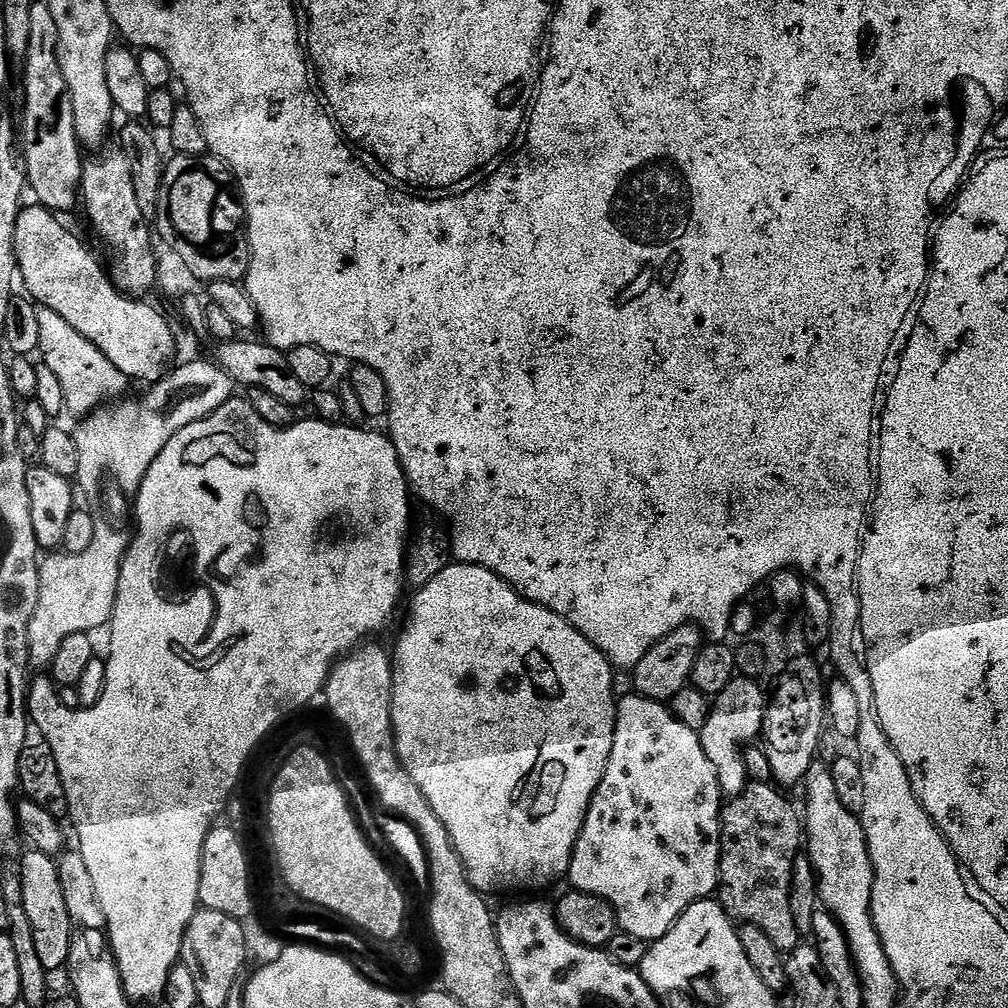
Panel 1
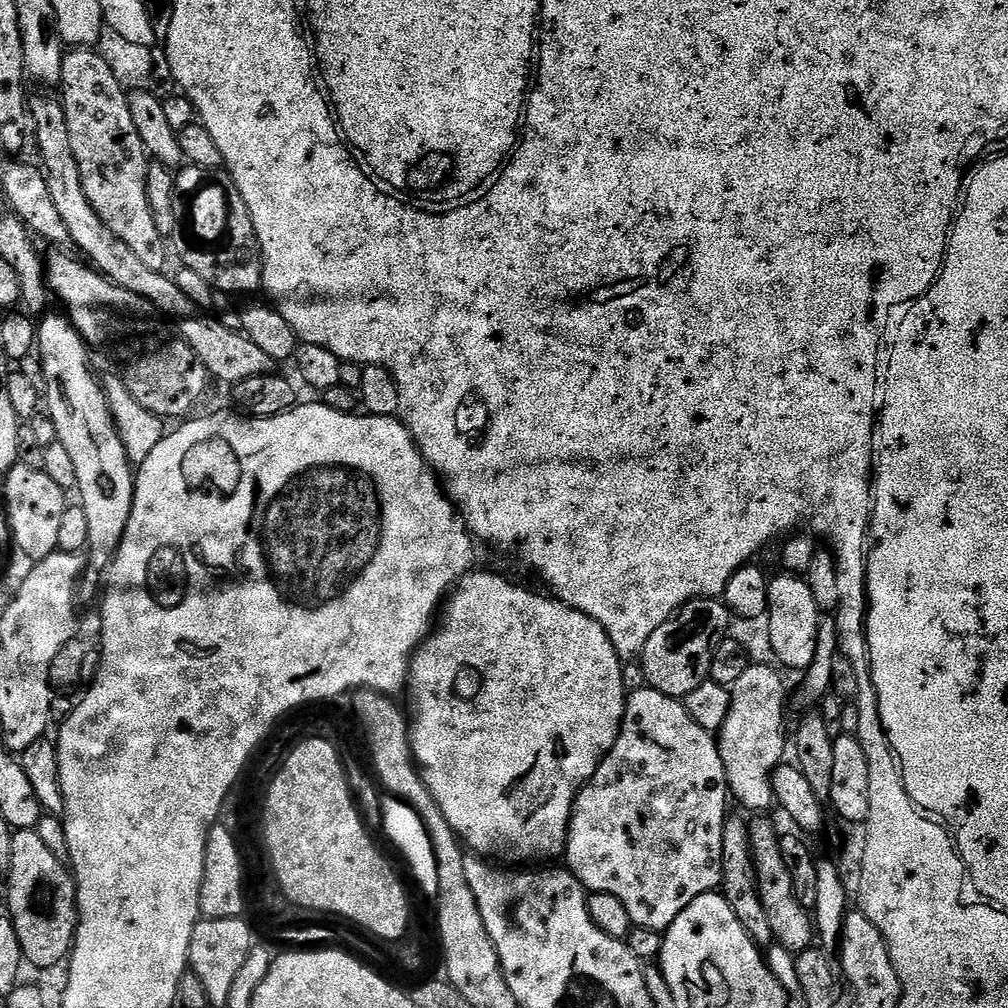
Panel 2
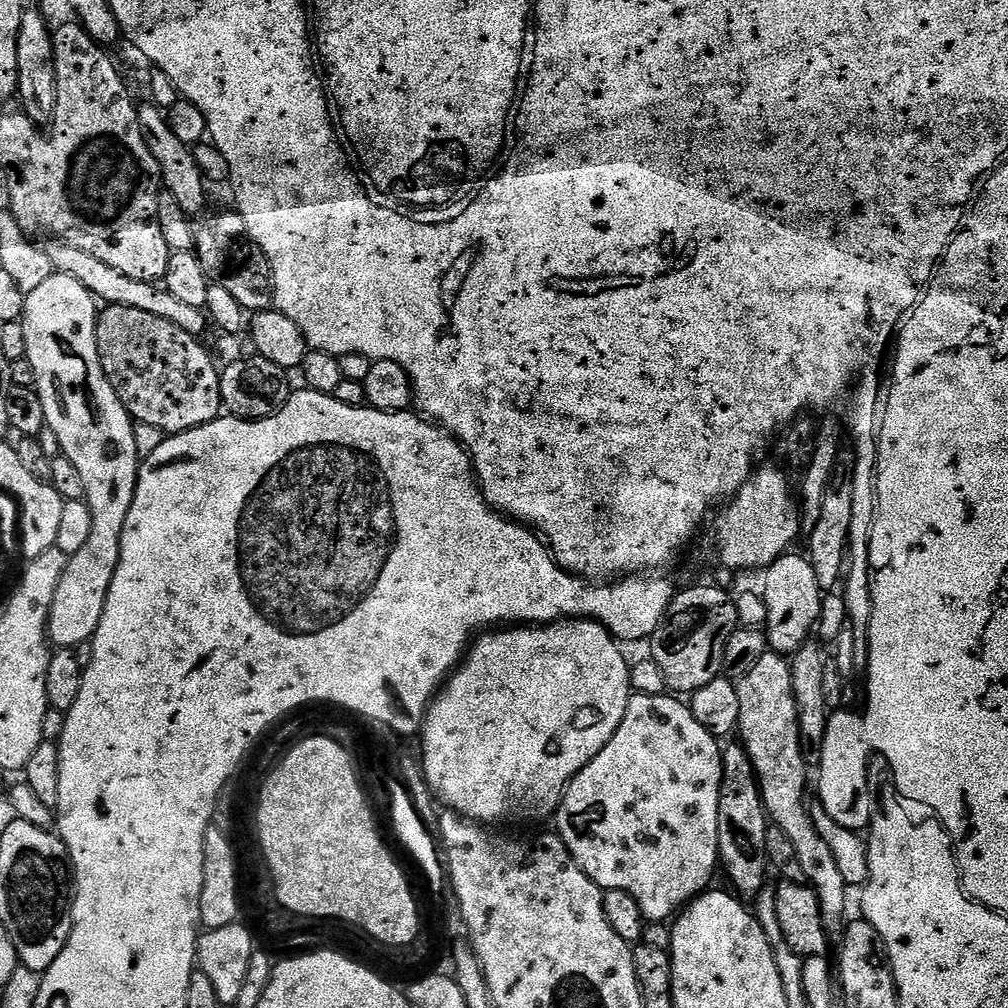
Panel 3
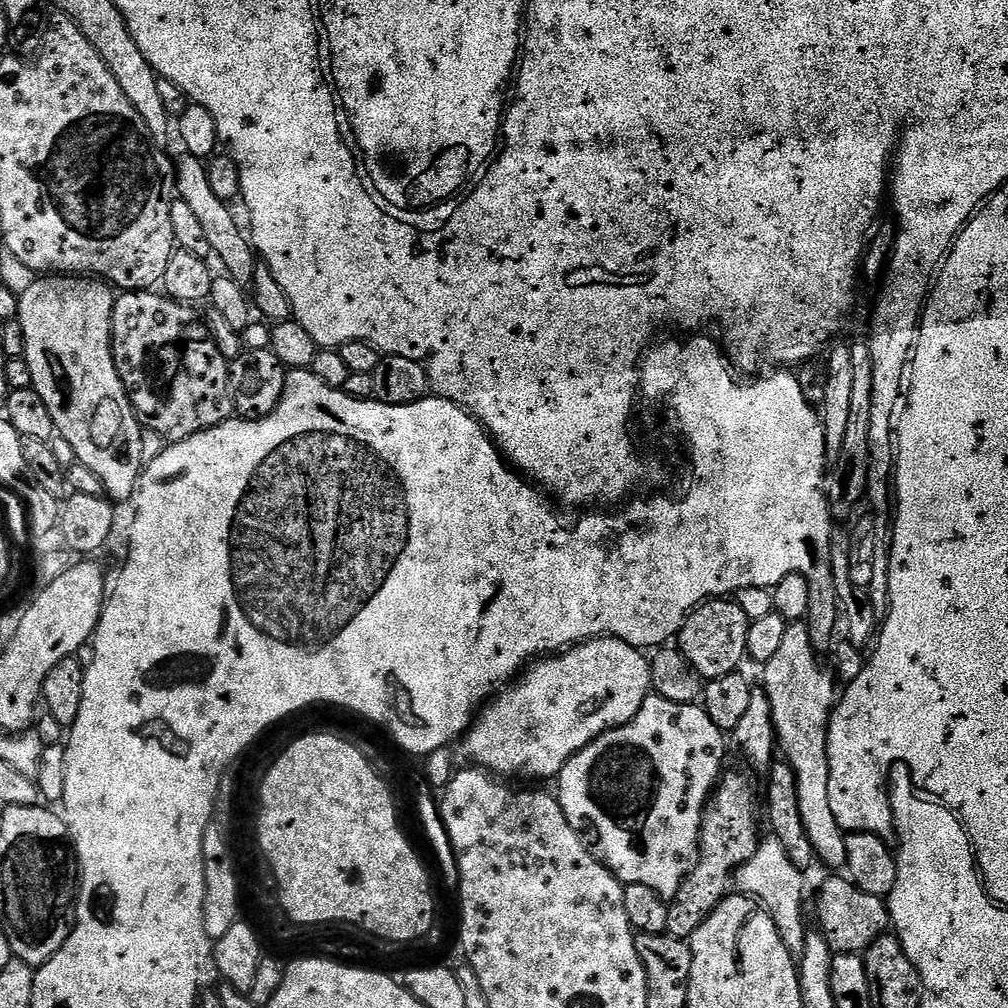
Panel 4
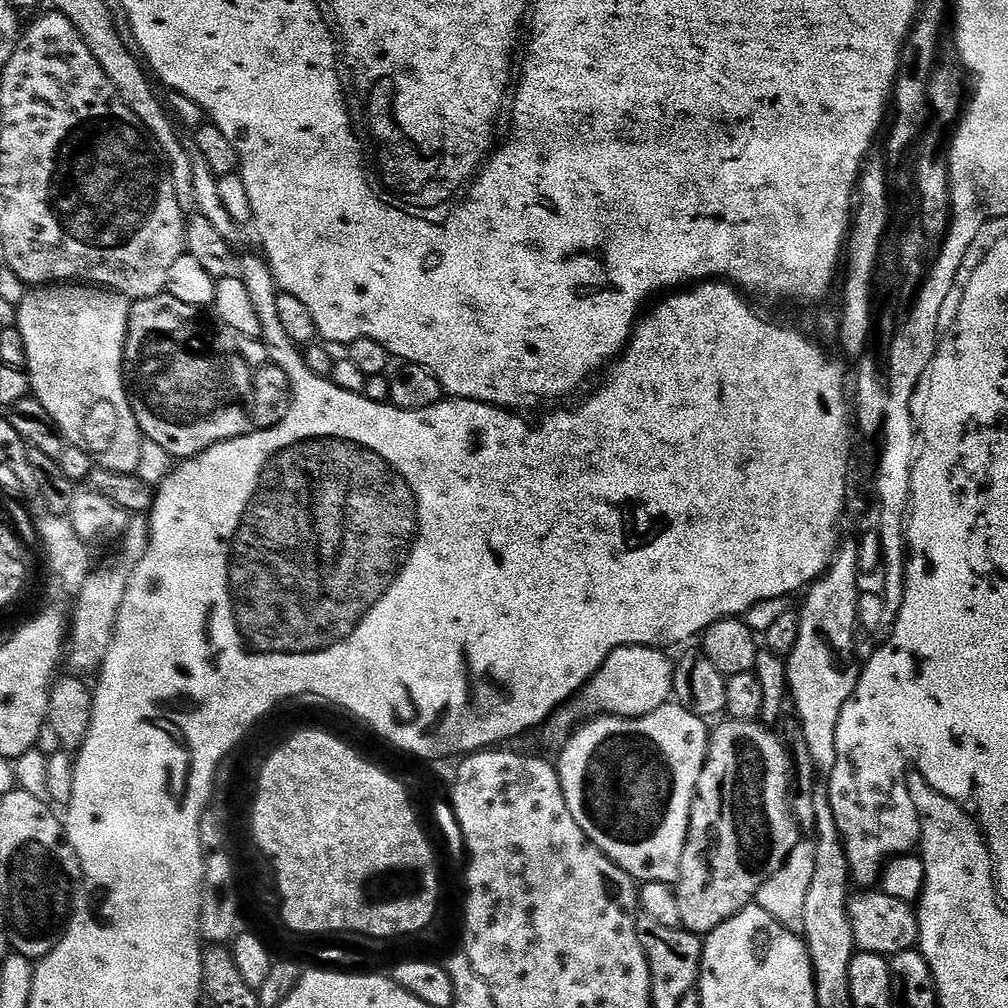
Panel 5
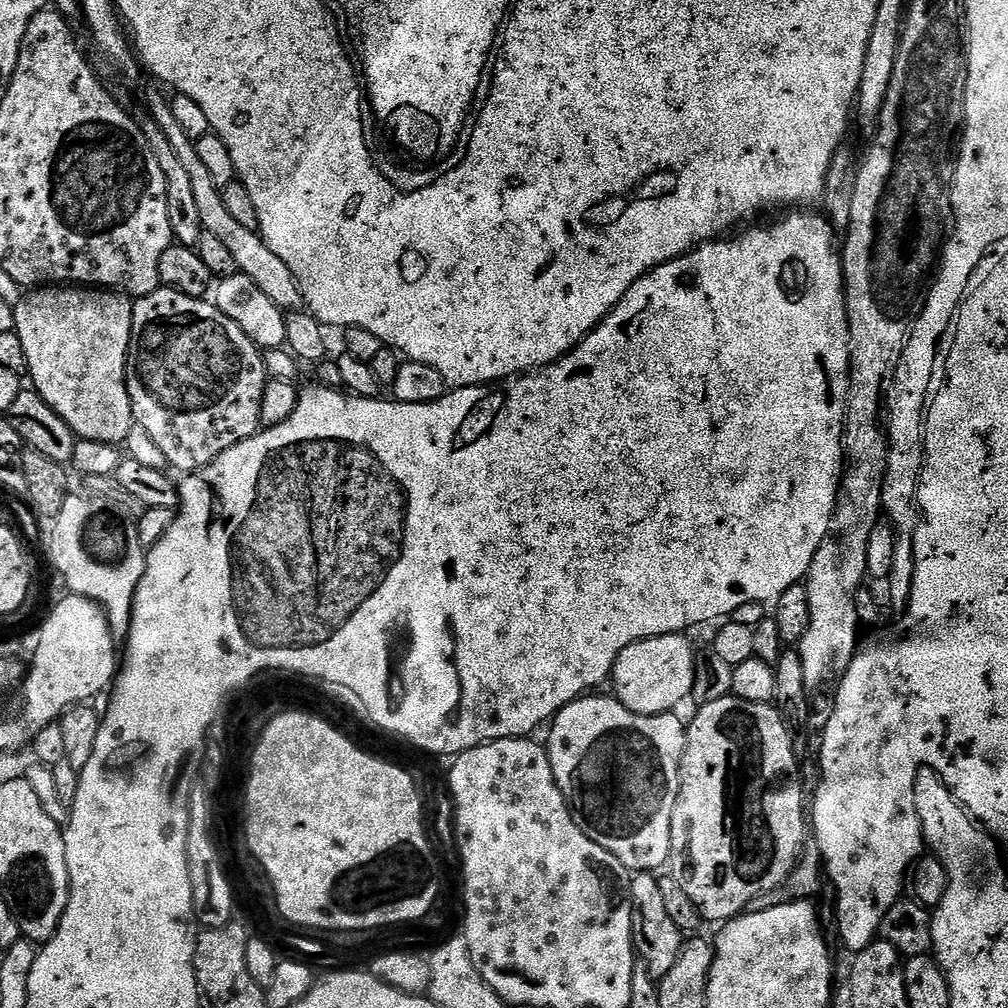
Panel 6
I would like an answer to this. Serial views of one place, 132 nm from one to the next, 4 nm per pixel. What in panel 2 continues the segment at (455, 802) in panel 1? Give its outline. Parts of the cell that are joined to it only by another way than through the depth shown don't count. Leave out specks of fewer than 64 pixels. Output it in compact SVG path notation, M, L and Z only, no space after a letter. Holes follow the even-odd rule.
M480 571L470 572L452 589L439 613L434 631L412 657L412 669L408 672L406 685L407 695L412 695L412 754L434 802L438 802L438 810L446 814L446 822L450 822L457 836L475 855L491 858L496 862L552 862L555 861L552 860L555 856L563 857L568 847L568 824L572 820L572 808L576 805L577 794L591 780L600 761L607 756L620 737L620 724L624 720L626 703L622 661L606 630L594 618L566 606L551 595L539 596L520 584L511 584L506 577L499 576L496 572Z

